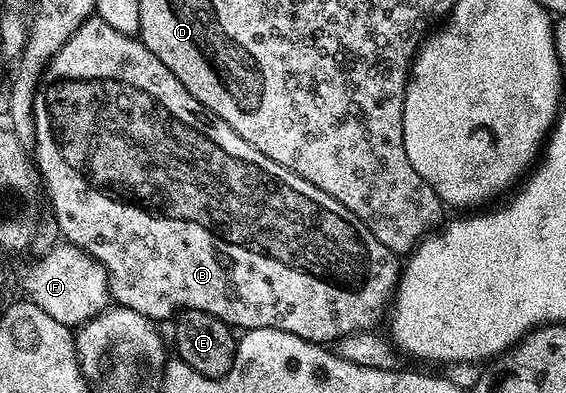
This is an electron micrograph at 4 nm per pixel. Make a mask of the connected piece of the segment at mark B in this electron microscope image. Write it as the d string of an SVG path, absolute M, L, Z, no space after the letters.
M98 16L88 18L62 44L62 48L44 67L44 72L40 75L39 85L36 88L36 99L33 102L33 118L36 125L34 165L39 177L42 179L43 189L46 191L47 205L48 202L52 205L51 217L56 222L59 233L65 243L72 243L77 248L84 250L90 257L104 266L105 271L108 273L108 290L111 294L111 301L117 307L133 309L134 312L141 313L142 316L153 320L161 320L160 318L168 317L171 319L173 316L180 314L181 311L201 309L202 312L208 312L232 328L240 326L239 329L241 331L253 330L254 328L278 328L282 332L290 332L294 336L302 336L302 340L307 342L319 342L321 344L335 344L341 338L346 337L347 334L371 331L373 328L378 327L376 325L379 324L380 317L382 317L381 322L385 317L386 311L389 309L396 293L396 284L399 282L402 273L402 266L398 261L397 255L393 254L390 248L386 248L386 244L382 244L382 240L378 240L378 236L374 236L374 232L370 232L368 225L362 220L358 220L358 216L354 216L354 212L350 212L350 208L346 208L338 200L334 200L334 196L326 196L326 192L322 192L322 188L310 184L310 180L302 180L302 176L282 168L282 164L274 164L274 160L270 160L270 156L262 156L262 152L258 152L258 148L246 144L246 140L242 140L242 136L238 136L238 132L234 132L234 128L230 128L230 124L226 124L217 114L212 114L202 103L194 100L194 96L190 96L190 92L186 92L186 88L182 88L182 84L174 76L174 72L170 72L170 68L166 68L166 64L162 64L162 60L158 60L158 56L154 56L154 52L146 49L139 37L118 32L118 28L110 28L110 24L106 24L106 20L102 20Z

